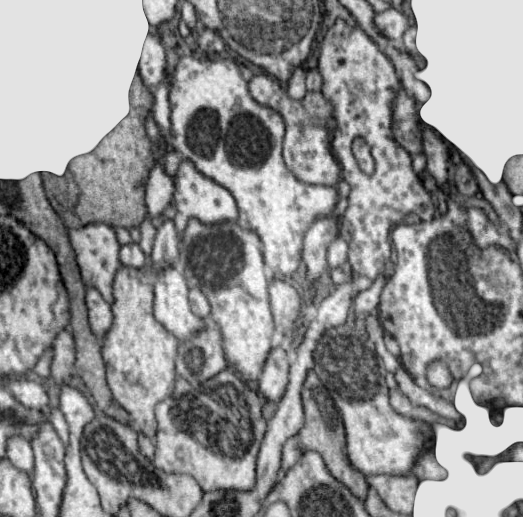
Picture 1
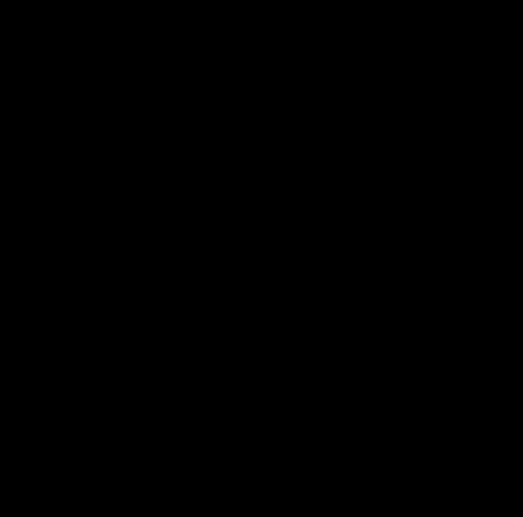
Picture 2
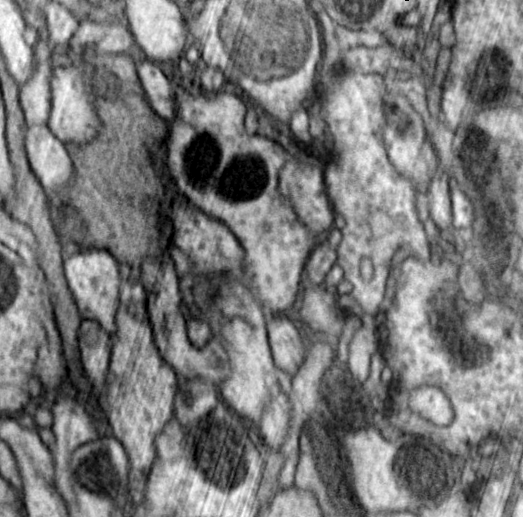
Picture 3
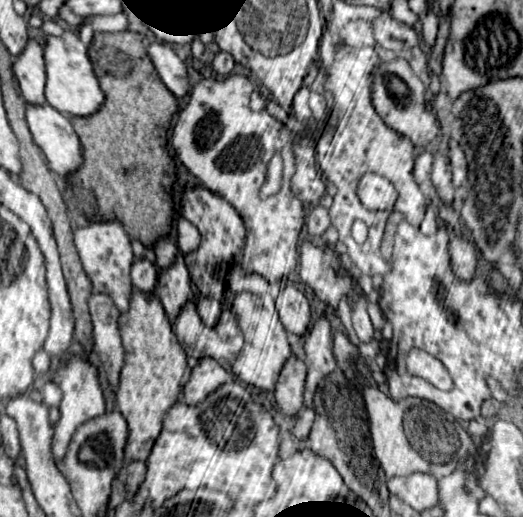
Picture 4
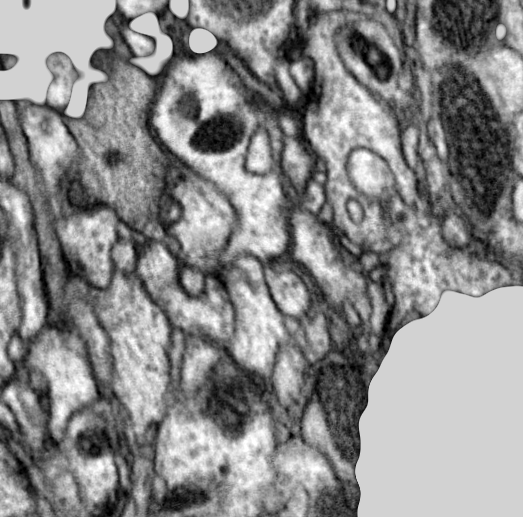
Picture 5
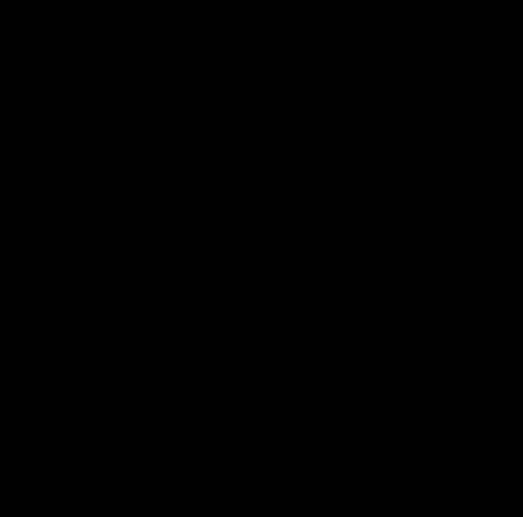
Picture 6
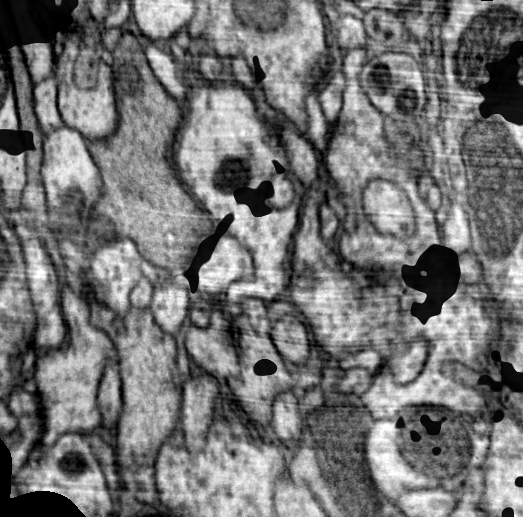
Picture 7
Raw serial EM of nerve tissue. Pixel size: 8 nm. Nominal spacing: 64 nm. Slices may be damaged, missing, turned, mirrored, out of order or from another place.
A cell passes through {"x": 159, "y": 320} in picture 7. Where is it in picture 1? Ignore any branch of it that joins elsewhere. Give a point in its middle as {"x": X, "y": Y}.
{"x": 167, "y": 240}

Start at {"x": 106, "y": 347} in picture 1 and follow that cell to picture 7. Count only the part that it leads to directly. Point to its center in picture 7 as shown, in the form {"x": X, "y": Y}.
{"x": 147, "y": 358}

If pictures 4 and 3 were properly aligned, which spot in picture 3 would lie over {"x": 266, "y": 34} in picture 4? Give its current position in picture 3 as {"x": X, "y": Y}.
{"x": 258, "y": 54}

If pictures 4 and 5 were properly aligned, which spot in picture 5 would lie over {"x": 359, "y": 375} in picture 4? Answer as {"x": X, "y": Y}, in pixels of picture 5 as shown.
{"x": 357, "y": 353}

